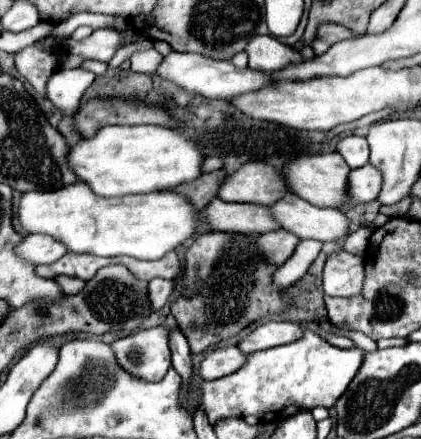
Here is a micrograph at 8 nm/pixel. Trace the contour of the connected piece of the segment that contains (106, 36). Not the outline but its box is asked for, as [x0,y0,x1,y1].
[61,28,123,62]

